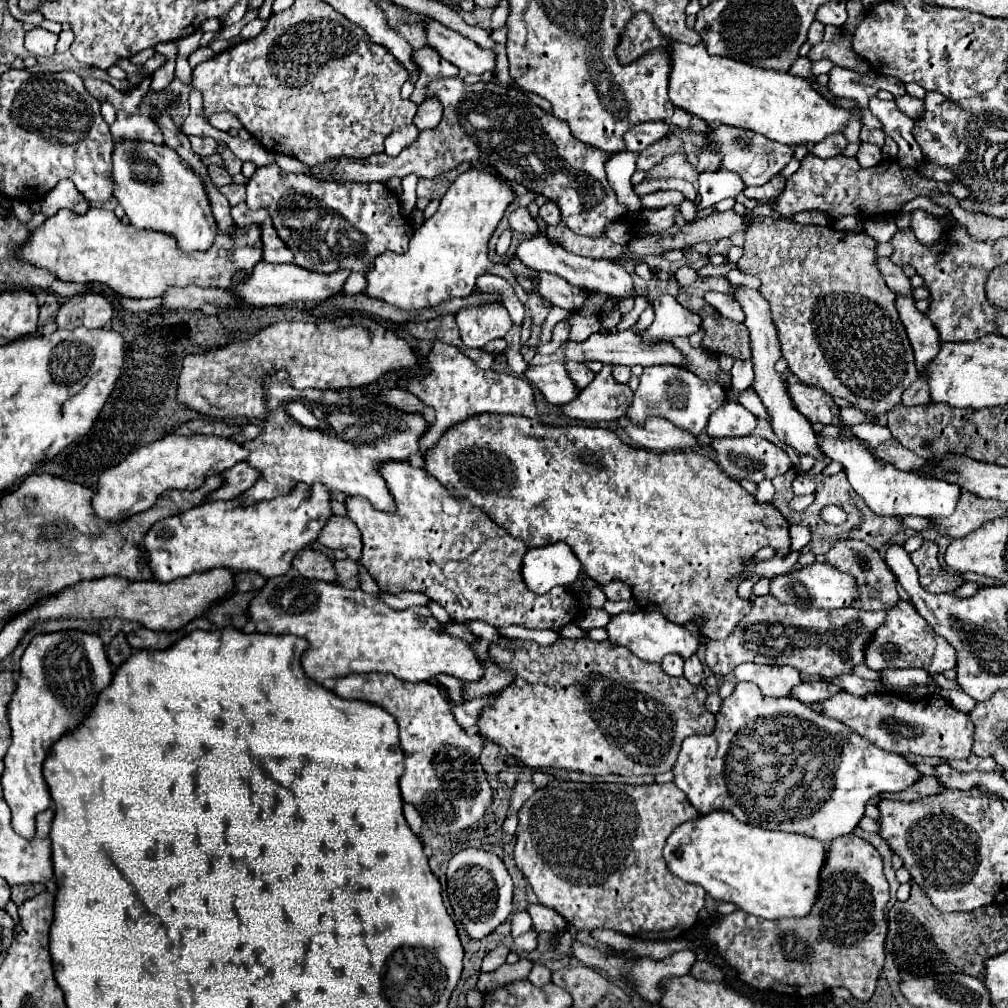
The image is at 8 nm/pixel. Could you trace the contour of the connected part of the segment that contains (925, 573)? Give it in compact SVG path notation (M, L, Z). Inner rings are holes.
M924 541L922 547L914 551L910 557L918 569L920 585L926 591L950 593L950 591L956 591L964 583L964 579L958 573L946 573L938 565L938 545L934 541Z

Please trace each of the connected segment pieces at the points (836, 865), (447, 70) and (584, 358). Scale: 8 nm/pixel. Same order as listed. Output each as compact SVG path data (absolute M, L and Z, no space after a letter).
M854 833L840 835L828 843L828 855L820 873L818 899L804 919L766 921L744 911L734 911L720 917L708 931L706 939L716 945L718 955L736 971L738 979L756 989L772 989L778 993L806 991L818 995L834 987L846 987L854 999L870 1001L876 989L878 975L884 967L884 907L890 899L888 881L882 873L882 859L876 847Z
M422 47L416 49L412 53L412 59L416 59L416 67L420 67L418 71L418 79L414 83L414 93L410 95L410 99L420 105L424 101L424 91L428 87L428 83L442 79L442 77L454 77L458 75L458 67L448 63L446 59L442 59L432 47Z
M616 331L610 335L594 333L586 341L566 341L562 345L564 351L564 363L588 363L588 361L602 361L612 365L684 365L686 357L682 351L678 351L672 343L642 343L640 337L632 331Z

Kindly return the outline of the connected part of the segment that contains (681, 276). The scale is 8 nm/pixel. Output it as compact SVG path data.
M688 265L680 267L674 275L676 275L676 279L678 279L678 283L680 283L682 287L684 287L684 285L692 285L692 283L696 281L696 277L698 277L697 271Z

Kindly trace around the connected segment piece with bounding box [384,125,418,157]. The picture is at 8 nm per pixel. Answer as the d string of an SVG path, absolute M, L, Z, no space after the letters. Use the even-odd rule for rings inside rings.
M408 125L408 127L402 127L402 129L398 129L398 131L394 131L388 139L386 139L386 153L390 155L390 157L394 157L394 155L398 155L404 147L408 147L414 139L418 137L418 129L414 127L414 125Z

